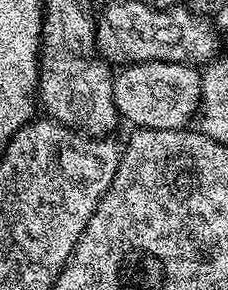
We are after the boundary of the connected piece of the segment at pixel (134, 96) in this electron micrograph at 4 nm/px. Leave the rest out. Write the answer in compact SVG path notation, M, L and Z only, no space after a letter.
M150 61L148 63L131 63L123 66L114 76L114 104L118 114L135 128L183 130L190 118L195 118L202 98L202 76L197 66L188 63L169 63L168 61Z

